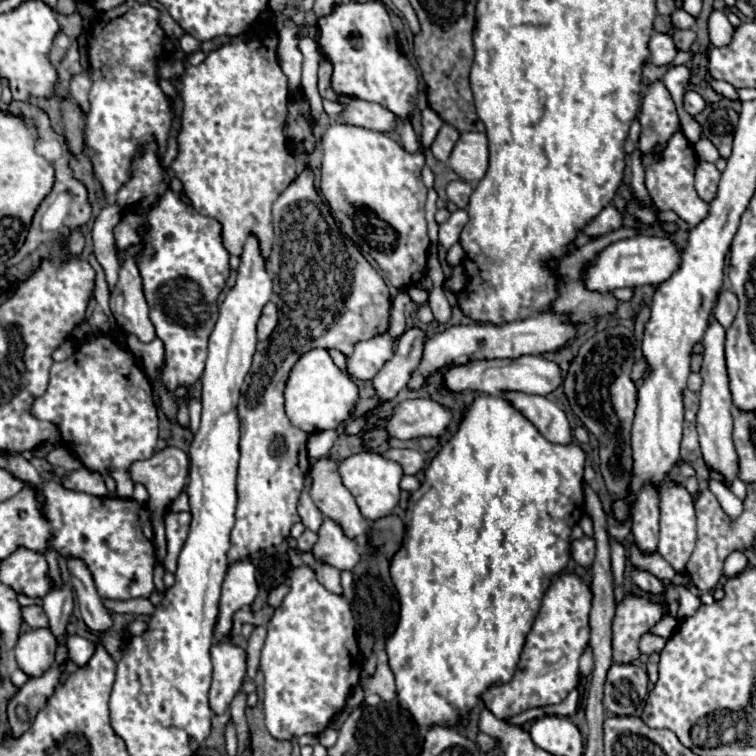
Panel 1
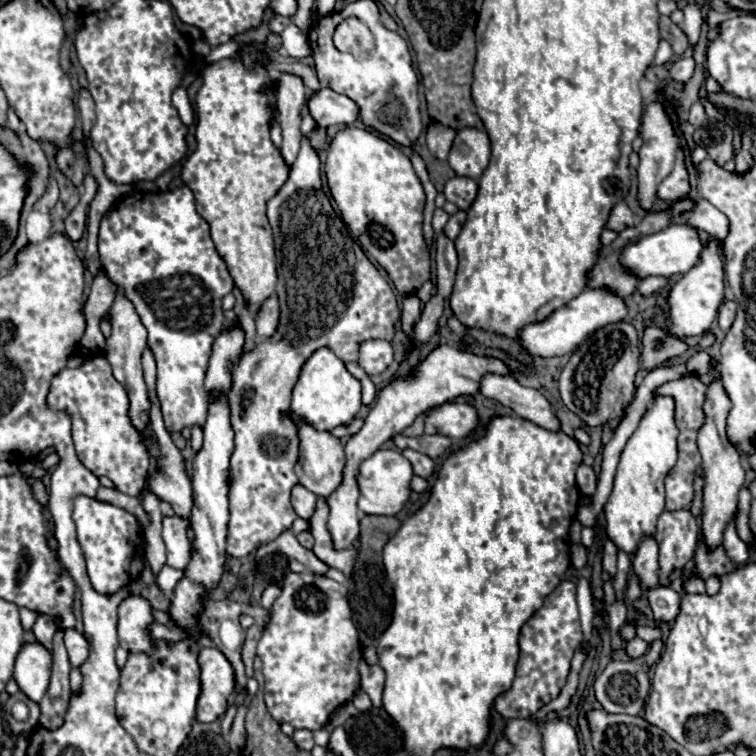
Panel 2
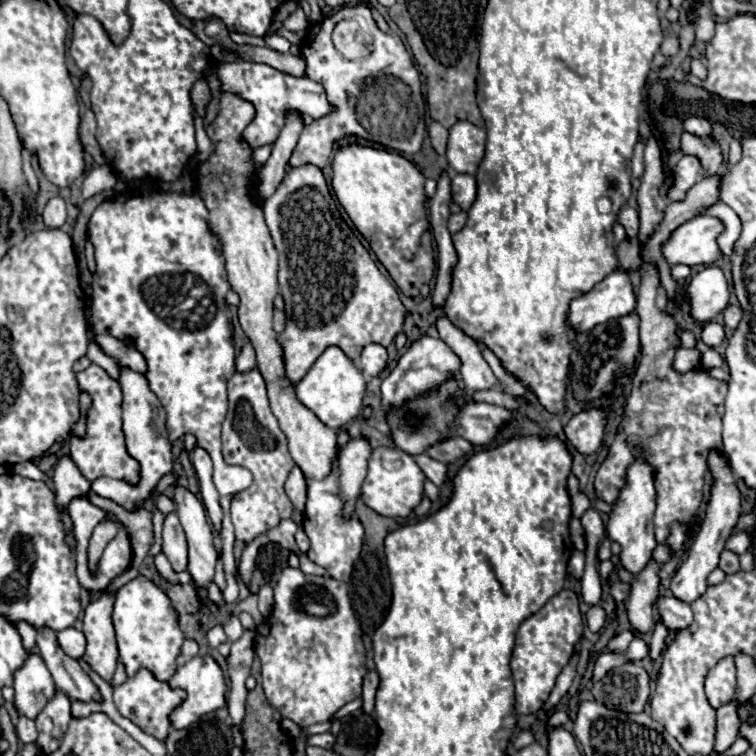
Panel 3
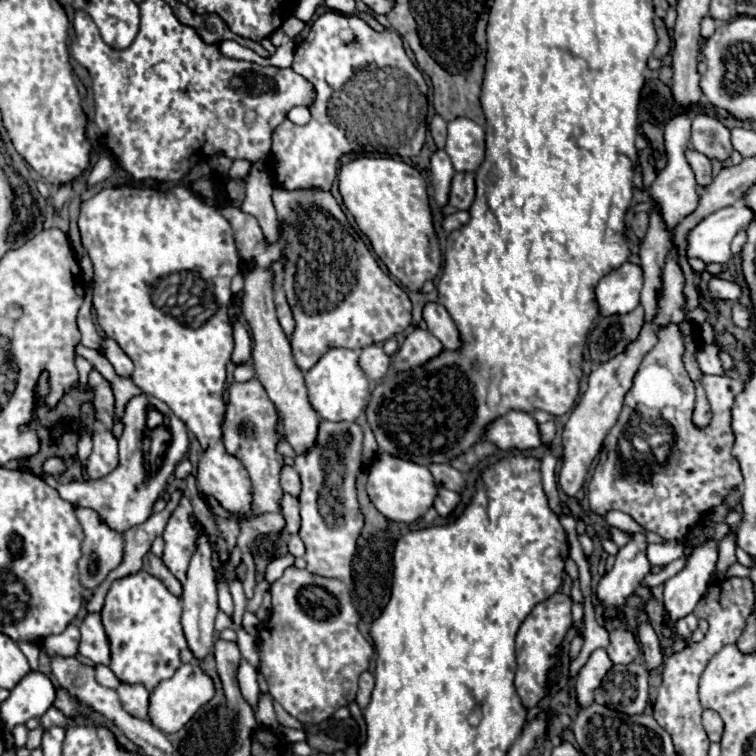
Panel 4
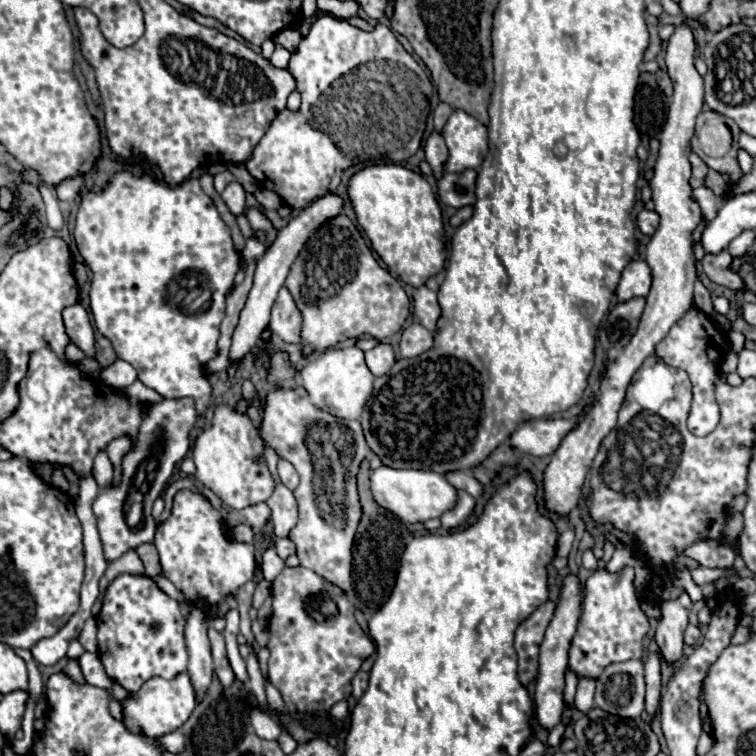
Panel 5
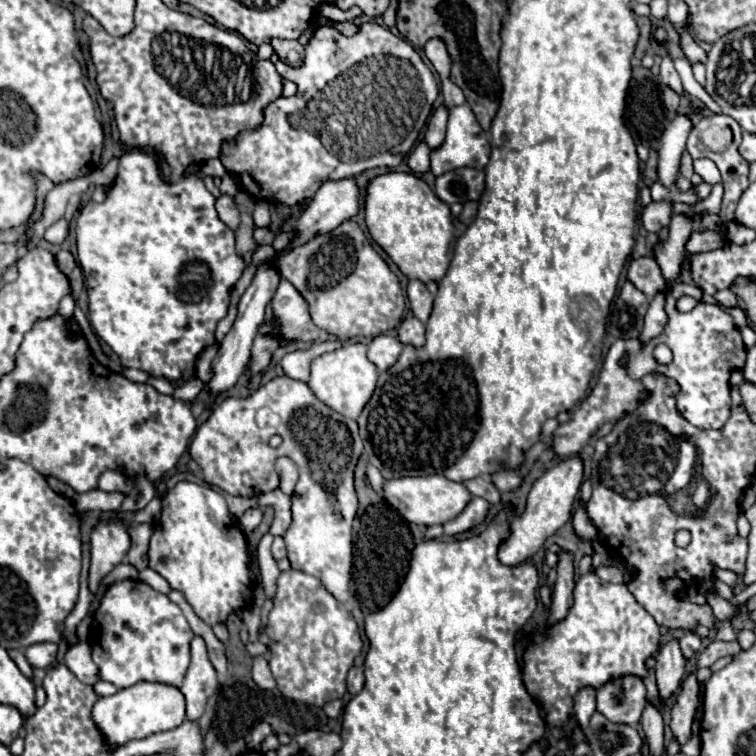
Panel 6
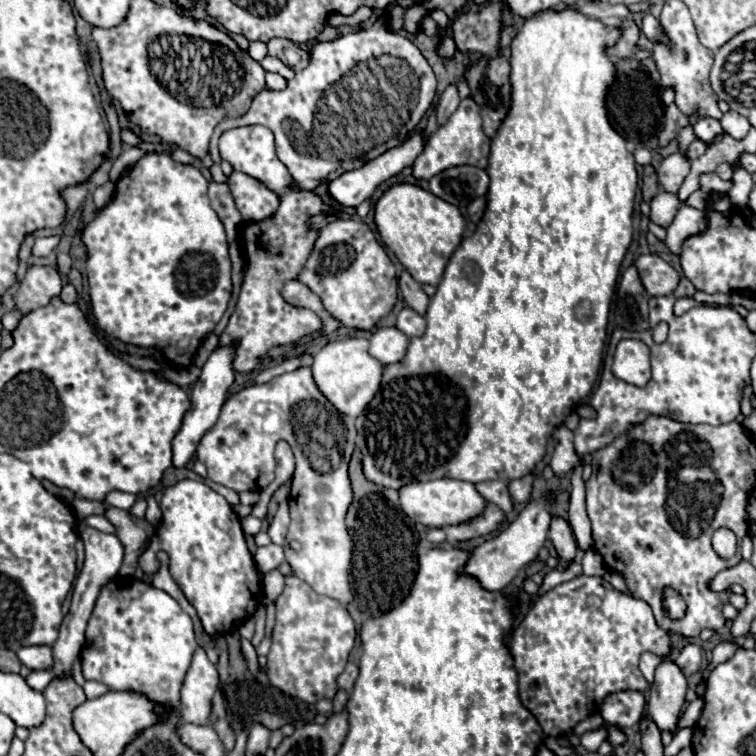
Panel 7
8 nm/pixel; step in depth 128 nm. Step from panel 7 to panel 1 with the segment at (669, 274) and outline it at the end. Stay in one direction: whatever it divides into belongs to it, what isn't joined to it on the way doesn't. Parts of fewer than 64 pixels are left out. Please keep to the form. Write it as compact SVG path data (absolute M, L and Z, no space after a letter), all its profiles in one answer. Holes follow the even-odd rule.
M542 312L526 320L506 322L506 324L472 324L472 326L450 326L432 338L426 338L420 364L414 368L408 380L410 390L420 390L426 378L442 368L462 366L472 360L494 360L494 358L520 358L524 354L544 354L560 350L572 336L576 326L572 326L564 316L552 312Z

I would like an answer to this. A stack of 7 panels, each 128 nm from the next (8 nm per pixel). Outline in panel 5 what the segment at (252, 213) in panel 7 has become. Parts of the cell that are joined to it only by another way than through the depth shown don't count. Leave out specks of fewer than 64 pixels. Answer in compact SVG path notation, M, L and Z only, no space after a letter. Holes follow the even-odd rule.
M322 14L312 24L310 34L302 38L298 50L292 52L288 70L298 82L298 92L302 96L300 112L284 110L276 116L256 146L252 160L246 162L246 168L258 186L280 194L290 208L302 210L316 198L334 192L340 184L342 172L354 162L380 158L402 162L414 156L420 148L426 118L430 114L428 96L432 94L432 84L424 68L404 50L388 26L378 24L372 32L364 32L346 20Z

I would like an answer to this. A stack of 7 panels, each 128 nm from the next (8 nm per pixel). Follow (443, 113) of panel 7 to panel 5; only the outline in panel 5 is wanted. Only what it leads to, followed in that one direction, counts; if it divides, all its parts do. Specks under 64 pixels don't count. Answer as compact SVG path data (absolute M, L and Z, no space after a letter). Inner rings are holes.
M432 132L432 136L426 140L424 152L426 152L426 162L432 166L434 178L440 180L444 174L446 160L448 160L448 148L444 144L444 138L438 132Z

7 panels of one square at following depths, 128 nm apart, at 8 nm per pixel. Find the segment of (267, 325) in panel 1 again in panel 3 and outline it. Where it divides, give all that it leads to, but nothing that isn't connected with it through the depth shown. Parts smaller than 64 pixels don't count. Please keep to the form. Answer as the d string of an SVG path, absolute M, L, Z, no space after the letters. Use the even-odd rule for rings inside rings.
M276 296L276 300L274 300L274 332L280 334L284 330L284 324L286 324L284 302L282 302L282 296Z

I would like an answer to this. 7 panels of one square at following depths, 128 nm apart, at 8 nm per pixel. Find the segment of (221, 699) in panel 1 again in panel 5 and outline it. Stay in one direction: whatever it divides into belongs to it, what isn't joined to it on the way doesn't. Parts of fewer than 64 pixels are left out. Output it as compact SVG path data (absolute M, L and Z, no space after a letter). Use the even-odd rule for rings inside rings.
M180 672L172 680L152 678L136 694L132 694L132 700L122 702L122 706L124 706L124 726L130 732L134 734L144 732L146 736L164 736L176 732L190 718L192 710L196 708L196 690L192 686L188 672Z

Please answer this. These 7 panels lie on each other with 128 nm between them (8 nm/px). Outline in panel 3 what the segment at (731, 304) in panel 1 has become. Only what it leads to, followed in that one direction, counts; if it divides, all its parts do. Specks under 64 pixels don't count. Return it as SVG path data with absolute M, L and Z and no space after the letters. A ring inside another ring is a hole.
M726 306L726 310L724 310L724 326L726 328L736 328L740 318L742 318L740 306Z

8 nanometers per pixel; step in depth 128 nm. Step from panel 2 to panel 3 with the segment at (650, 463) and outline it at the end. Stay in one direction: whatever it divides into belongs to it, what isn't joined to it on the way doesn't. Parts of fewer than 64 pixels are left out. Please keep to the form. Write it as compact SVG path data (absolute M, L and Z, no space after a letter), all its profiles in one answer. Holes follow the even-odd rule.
M636 456L634 462L628 464L626 468L626 486L622 486L618 500L612 504L612 510L608 514L608 526L606 526L606 534L612 542L618 542L622 546L622 554L620 554L620 562L624 564L624 568L632 574L640 572L650 556L652 550L658 546L656 538L654 538L654 510L656 510L656 482L654 482L656 470L652 464L648 464L646 458Z

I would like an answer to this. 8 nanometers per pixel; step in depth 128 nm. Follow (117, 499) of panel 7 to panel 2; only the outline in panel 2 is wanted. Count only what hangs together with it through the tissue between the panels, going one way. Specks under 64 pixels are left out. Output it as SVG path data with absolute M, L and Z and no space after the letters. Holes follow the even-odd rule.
M104 354L86 358L78 368L62 368L50 386L48 408L64 412L72 420L72 438L80 462L98 478L108 476L116 490L138 496L144 488L144 476L150 470L148 442L152 440L152 428L138 430L130 416L130 400L126 388L112 376L112 366Z

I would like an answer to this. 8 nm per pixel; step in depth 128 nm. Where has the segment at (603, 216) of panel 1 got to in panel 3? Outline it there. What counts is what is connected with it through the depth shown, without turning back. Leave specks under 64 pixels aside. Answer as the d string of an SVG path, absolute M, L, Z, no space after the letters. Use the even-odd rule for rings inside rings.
M624 206L618 212L618 222L624 226L628 236L638 236L638 212L630 206Z

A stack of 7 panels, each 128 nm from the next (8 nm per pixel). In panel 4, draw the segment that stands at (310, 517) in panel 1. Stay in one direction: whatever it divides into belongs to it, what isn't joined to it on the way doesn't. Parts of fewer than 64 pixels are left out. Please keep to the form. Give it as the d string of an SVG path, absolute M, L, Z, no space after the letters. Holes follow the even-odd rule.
M284 466L282 468L282 474L280 474L280 484L282 484L282 490L294 498L300 496L300 490L302 490L302 482L300 482L300 476L298 472L292 468L292 466Z

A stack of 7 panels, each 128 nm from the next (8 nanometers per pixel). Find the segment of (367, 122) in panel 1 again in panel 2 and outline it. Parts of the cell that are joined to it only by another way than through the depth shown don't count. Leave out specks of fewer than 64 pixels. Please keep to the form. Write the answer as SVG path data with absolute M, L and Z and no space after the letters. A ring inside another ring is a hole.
M322 88L318 94L314 94L308 106L310 106L312 118L322 128L334 126L334 124L340 124L340 126L356 124L360 114L360 108L354 100L330 88Z

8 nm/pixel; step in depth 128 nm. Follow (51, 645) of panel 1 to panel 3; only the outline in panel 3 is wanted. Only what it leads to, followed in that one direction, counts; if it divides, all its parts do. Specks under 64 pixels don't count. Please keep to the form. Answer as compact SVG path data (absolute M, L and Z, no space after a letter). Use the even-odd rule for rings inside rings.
M32 652L14 672L14 692L14 704L18 712L28 718L36 718L36 712L48 704L52 692L56 692L56 686L40 654Z

